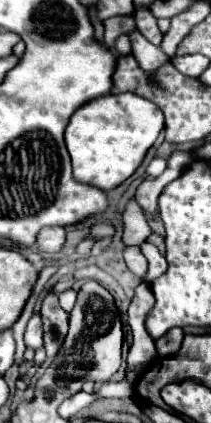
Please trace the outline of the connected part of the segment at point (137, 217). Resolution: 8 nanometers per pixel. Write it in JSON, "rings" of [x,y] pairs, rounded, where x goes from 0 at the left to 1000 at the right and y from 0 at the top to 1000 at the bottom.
{"rings":[[[635,468],[607,473],[578,520],[588,520],[588,530],[578,530],[588,534],[588,544],[578,544],[588,582],[664,582],[720,548],[692,515],[682,515],[673,492],[645,482]]]}

